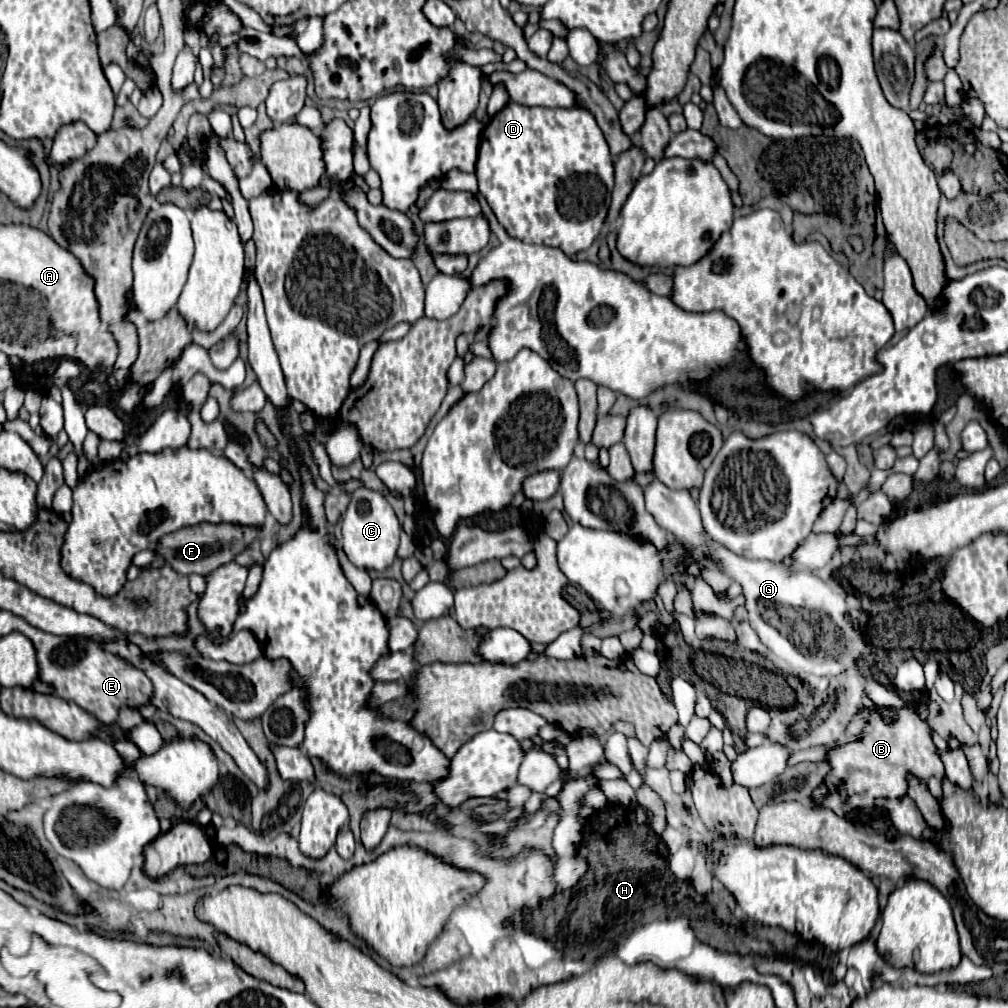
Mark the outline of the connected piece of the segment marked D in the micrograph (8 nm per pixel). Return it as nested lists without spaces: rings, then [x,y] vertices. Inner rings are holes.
[[[510,102],[484,128],[476,178],[480,194],[510,238],[554,246],[572,256],[586,250],[606,222],[614,166],[604,134],[586,108],[530,108]]]

